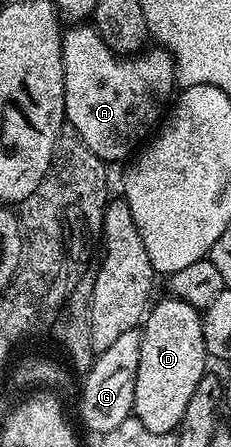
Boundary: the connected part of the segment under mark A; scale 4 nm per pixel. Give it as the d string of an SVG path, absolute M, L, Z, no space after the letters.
M86 22L75 23L70 29L67 27L63 31L62 61L66 124L74 127L73 135L86 144L88 150L92 150L92 154L99 156L103 162L122 160L142 139L145 141L159 127L163 119L162 111L165 110L166 103L168 108L175 95L174 60L165 48L150 46L137 54L119 54L112 51L104 42L104 38L100 38L98 31Z

